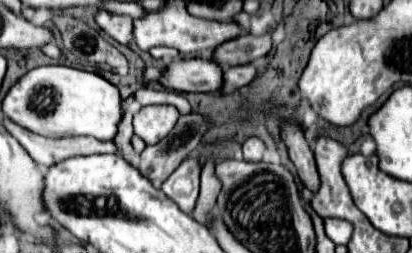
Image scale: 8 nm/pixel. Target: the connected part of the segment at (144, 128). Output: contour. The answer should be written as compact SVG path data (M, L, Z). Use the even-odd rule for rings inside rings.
M144 106L134 114L134 134L146 144L158 144L174 128L178 116L176 106Z

